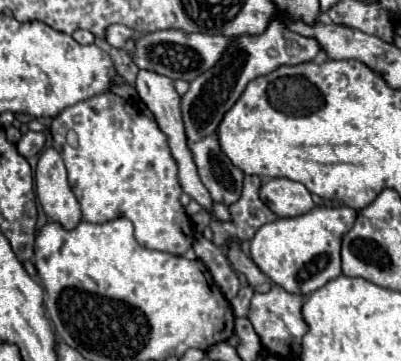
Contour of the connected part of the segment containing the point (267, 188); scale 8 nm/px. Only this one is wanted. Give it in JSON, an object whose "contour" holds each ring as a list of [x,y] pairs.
{"contour":[[[267,179],[261,185],[261,199],[279,217],[297,217],[315,207],[307,187],[291,179]]]}

